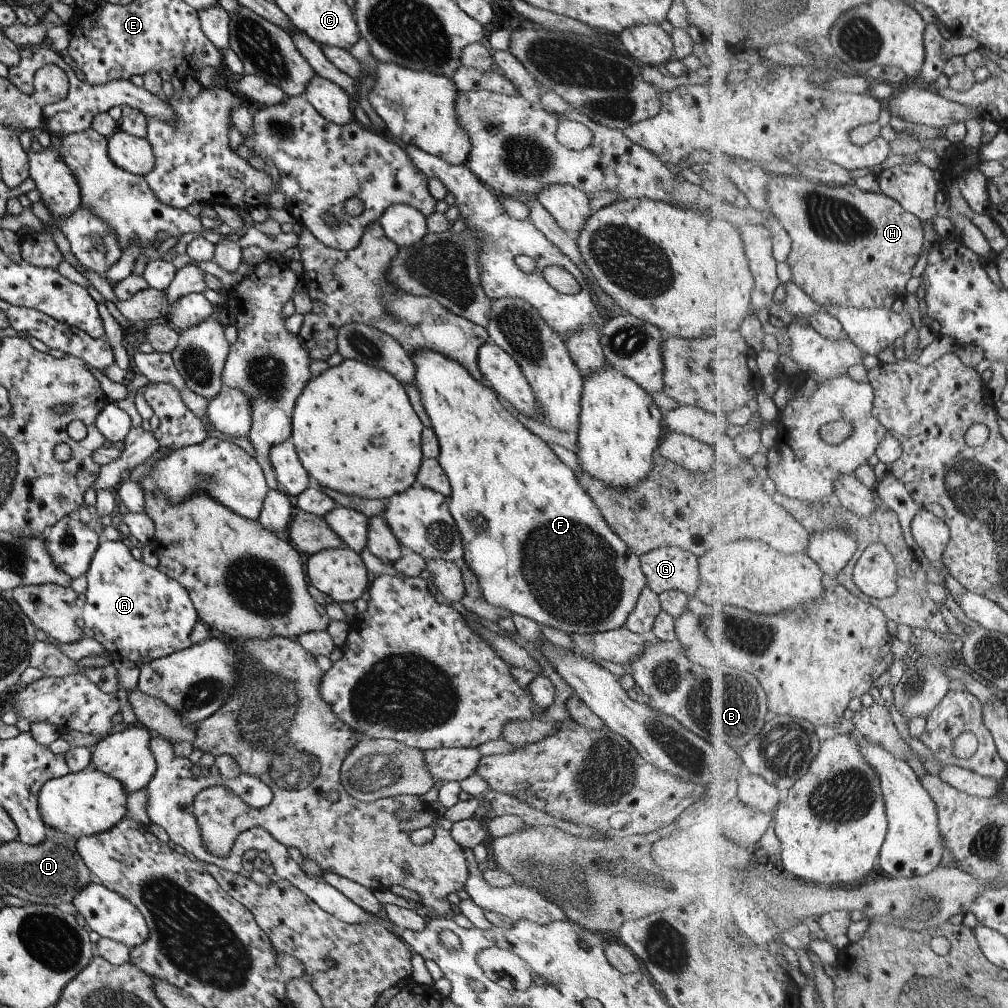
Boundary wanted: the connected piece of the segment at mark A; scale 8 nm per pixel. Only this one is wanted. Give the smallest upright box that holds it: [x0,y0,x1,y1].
[81,539,198,667]

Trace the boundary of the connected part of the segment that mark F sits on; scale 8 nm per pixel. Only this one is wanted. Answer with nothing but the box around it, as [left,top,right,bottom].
[410,349,645,634]

